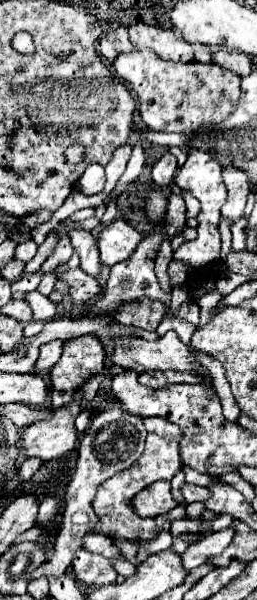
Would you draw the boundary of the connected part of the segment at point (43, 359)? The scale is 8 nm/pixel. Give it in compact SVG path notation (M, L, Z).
M55 340L55 342L47 342L41 346L41 354L39 354L39 360L35 364L35 372L43 372L43 370L51 370L59 358L61 358L61 352L63 352L63 342Z

